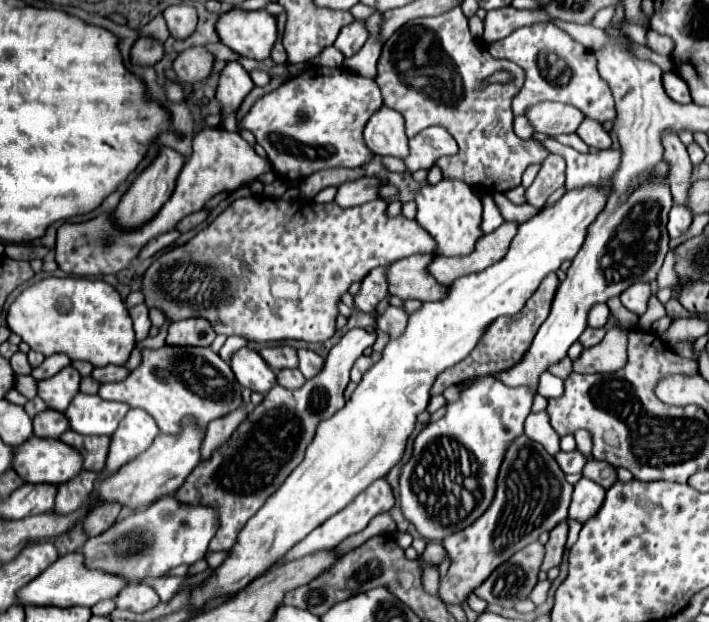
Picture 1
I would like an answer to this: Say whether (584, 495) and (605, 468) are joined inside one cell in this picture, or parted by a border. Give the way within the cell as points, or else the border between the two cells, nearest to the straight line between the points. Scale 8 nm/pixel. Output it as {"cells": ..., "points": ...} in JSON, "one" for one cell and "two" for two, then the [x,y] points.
{"cells":"two","points":[[582,476],[589,477],[591,480],[593,480],[593,482],[600,484],[602,486],[602,489],[605,489],[606,491]]}

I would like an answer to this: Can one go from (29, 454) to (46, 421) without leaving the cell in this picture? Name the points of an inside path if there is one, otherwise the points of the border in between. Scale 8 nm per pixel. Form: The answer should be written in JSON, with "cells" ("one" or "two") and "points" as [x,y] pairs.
{"cells":"two","points":[[34,435],[37,436],[37,438],[53,440],[61,439]]}

